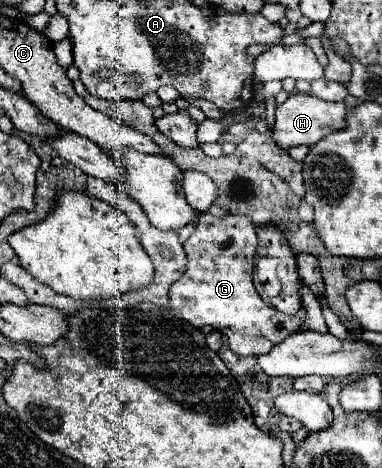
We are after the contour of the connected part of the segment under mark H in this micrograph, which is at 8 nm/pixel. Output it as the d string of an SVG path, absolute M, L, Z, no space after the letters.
M290 94L288 100L276 108L276 128L272 132L272 140L280 148L290 146L314 146L318 140L328 136L330 132L346 128L346 104L344 102L326 102L318 100L314 94Z

